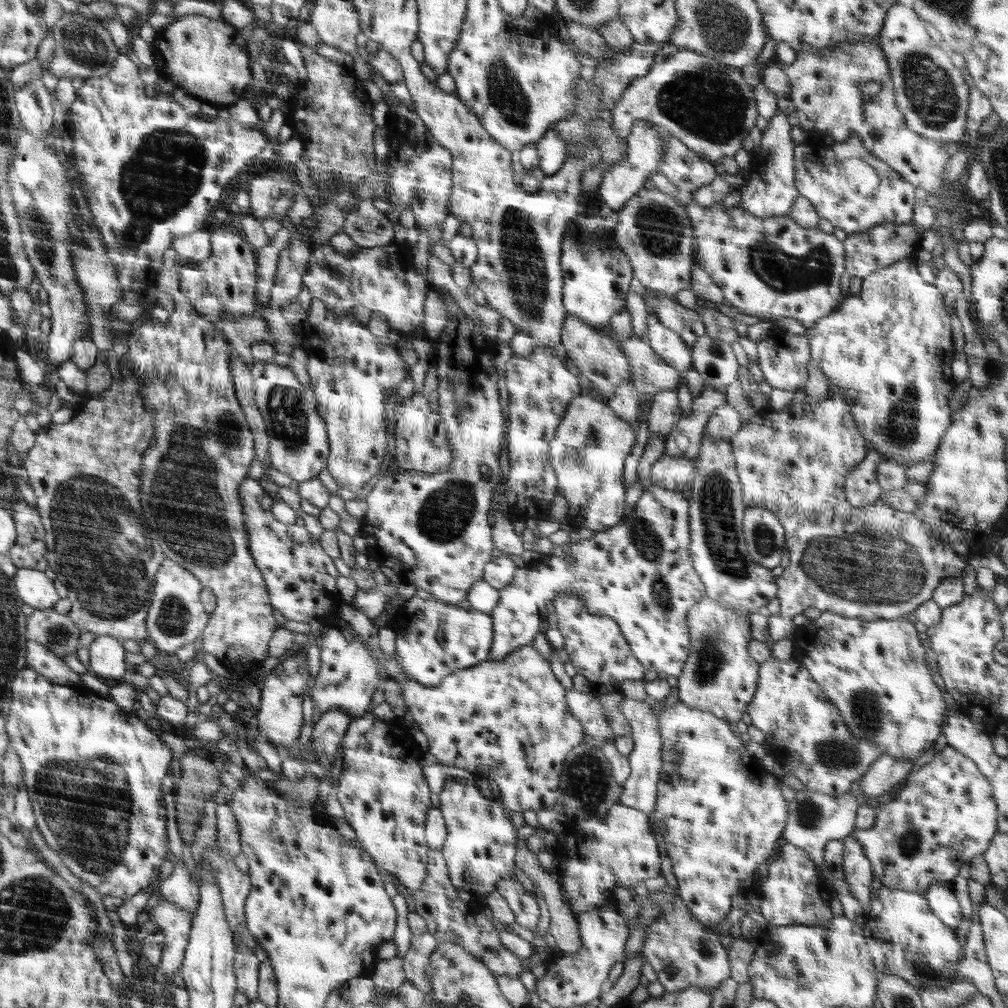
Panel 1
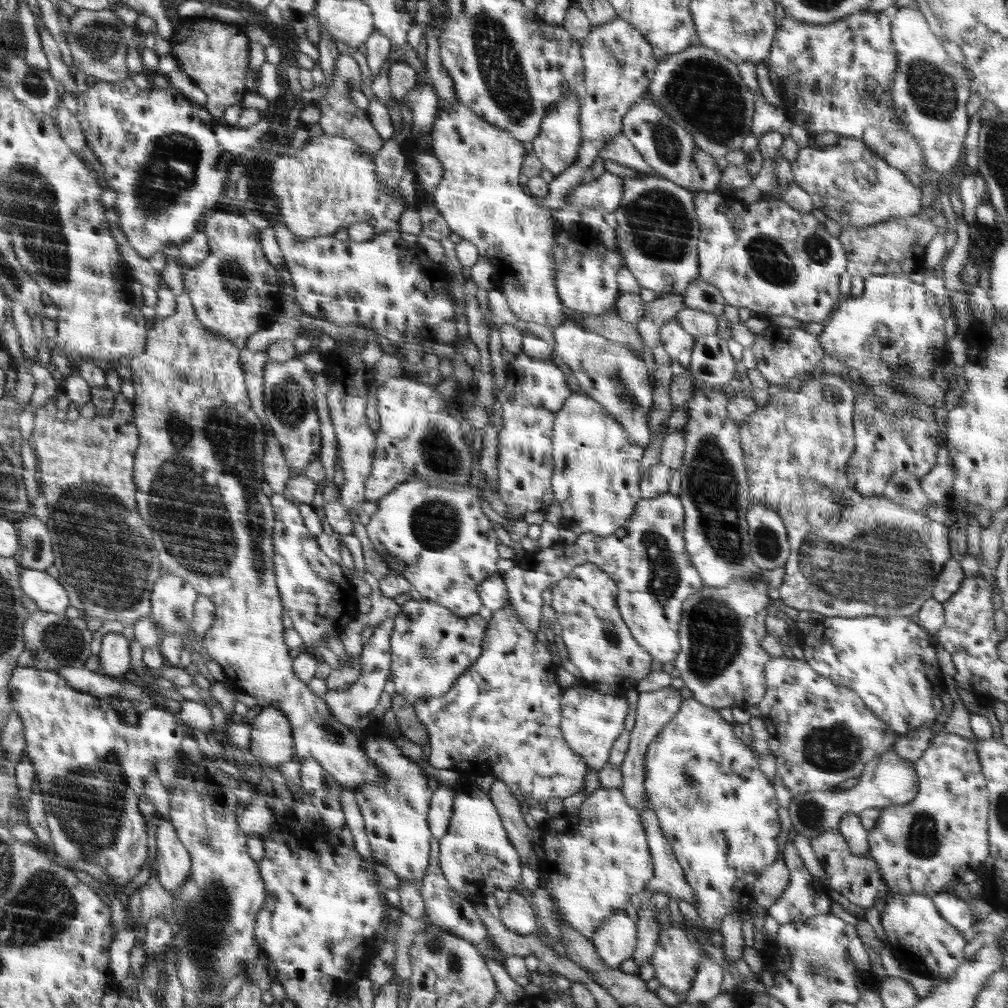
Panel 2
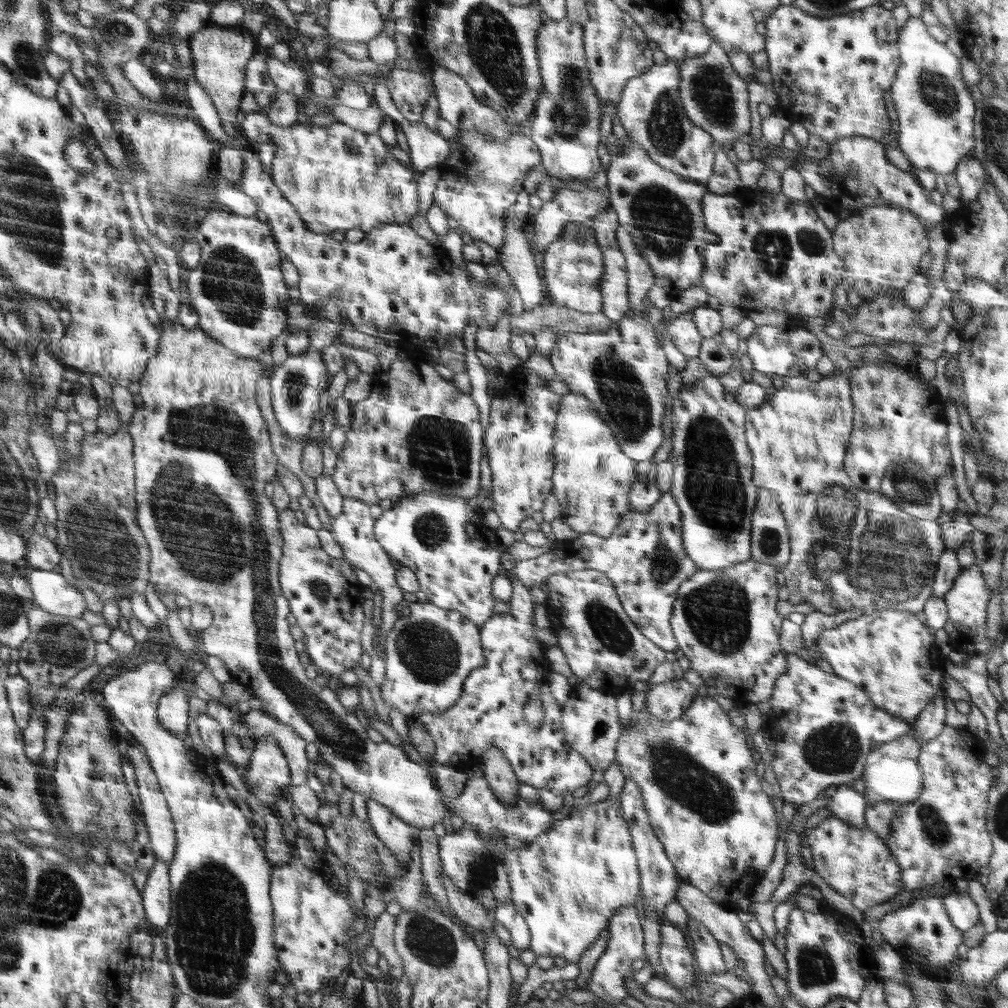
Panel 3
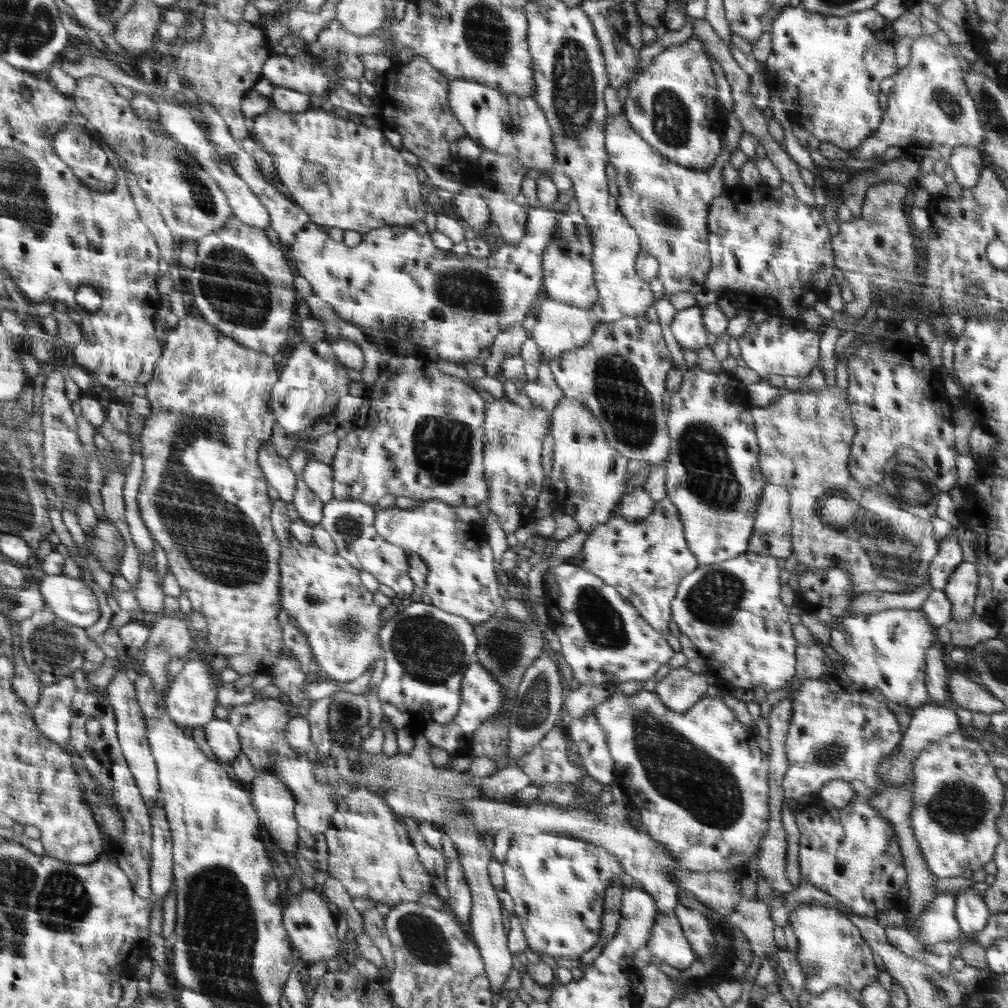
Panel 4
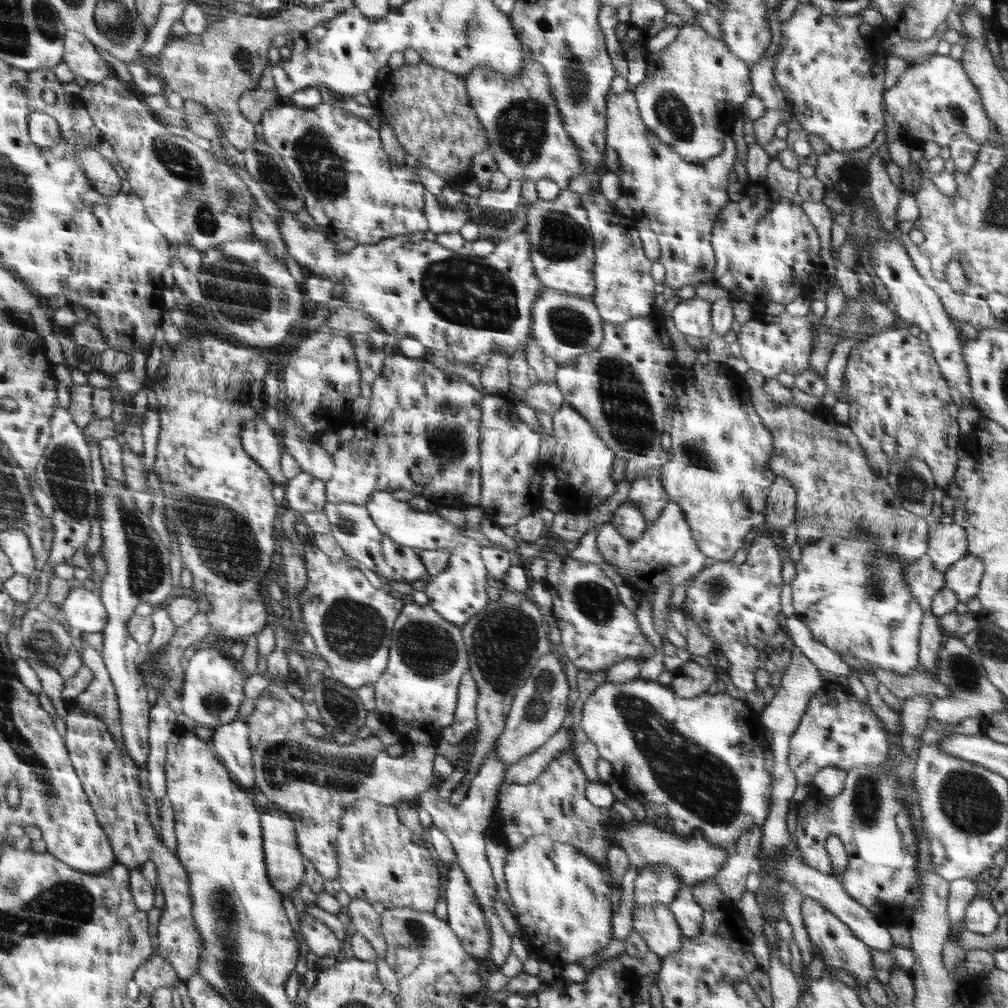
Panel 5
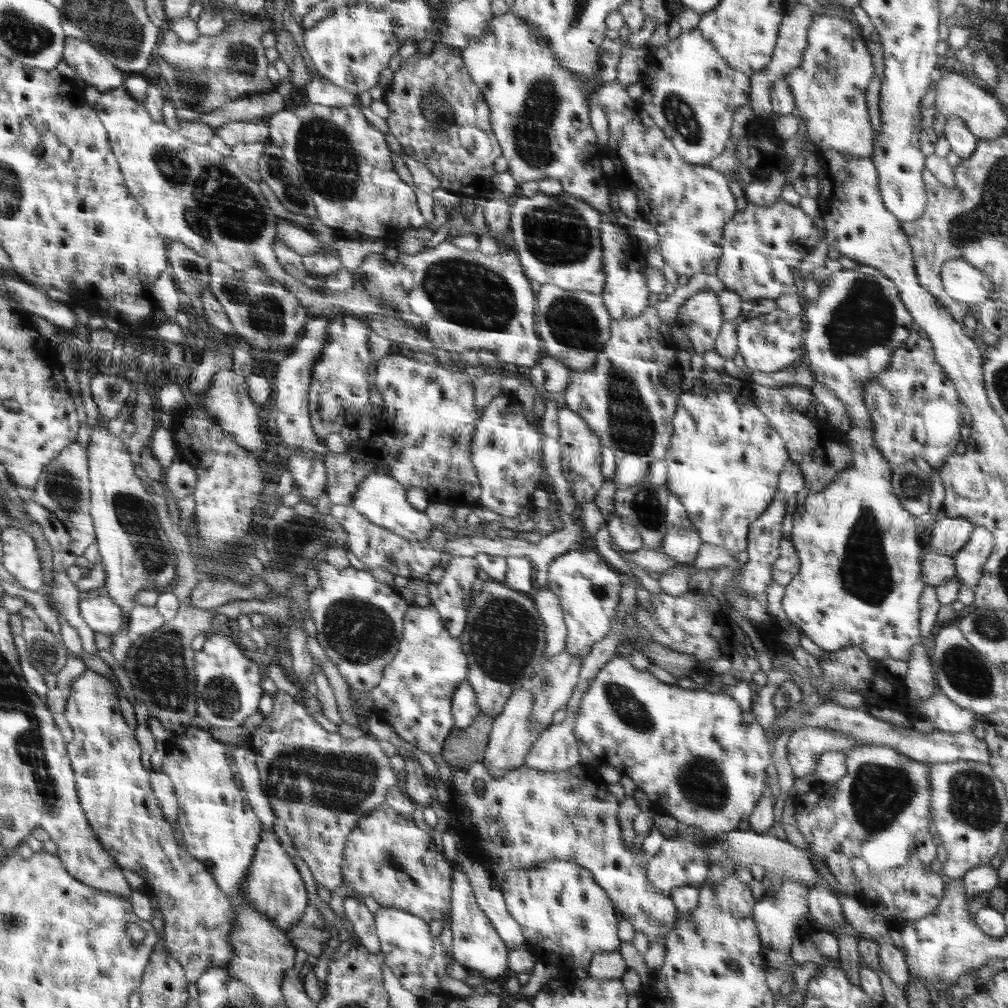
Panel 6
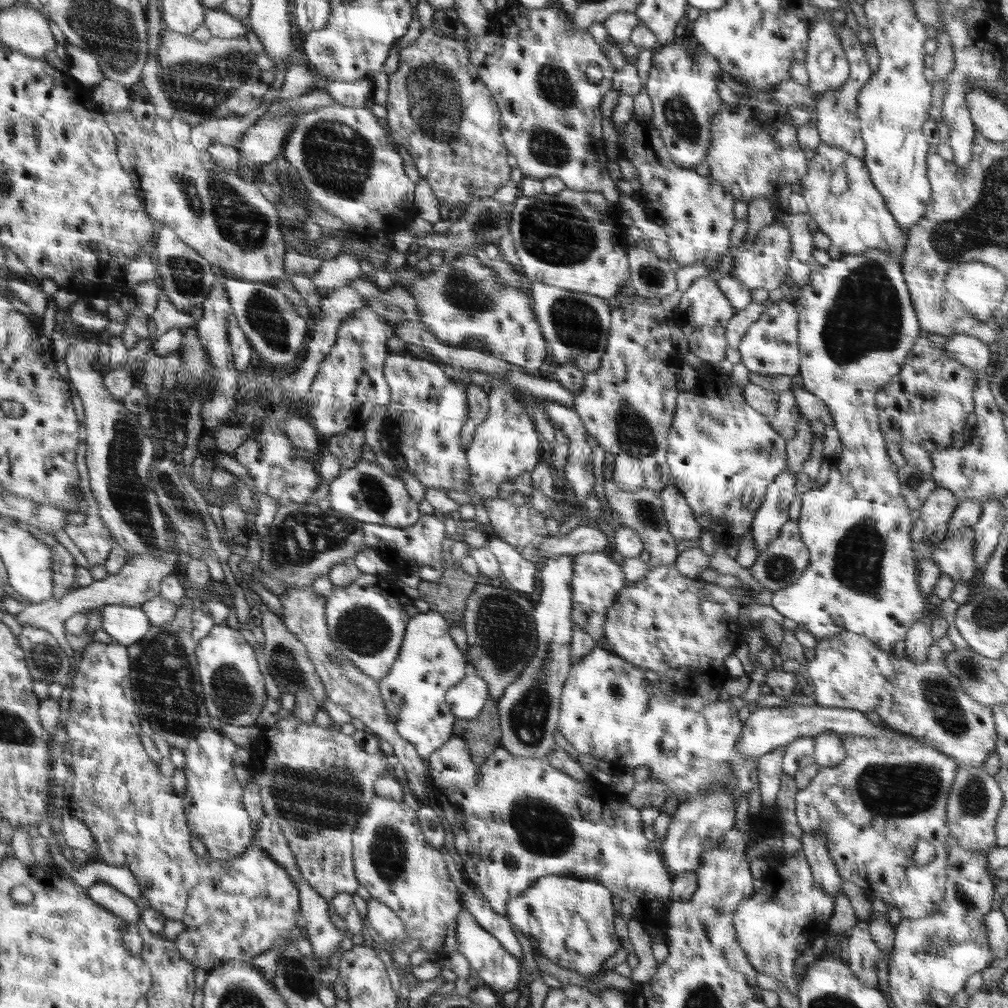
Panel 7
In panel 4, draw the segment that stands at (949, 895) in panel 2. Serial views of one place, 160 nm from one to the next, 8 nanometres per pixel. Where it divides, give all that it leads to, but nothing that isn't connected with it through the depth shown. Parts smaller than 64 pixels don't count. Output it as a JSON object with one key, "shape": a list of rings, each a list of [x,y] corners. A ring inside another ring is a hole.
{"shape":[[[976,891],[958,892],[956,894],[954,914],[961,932],[975,933],[982,930],[991,912],[984,902],[982,894]]]}

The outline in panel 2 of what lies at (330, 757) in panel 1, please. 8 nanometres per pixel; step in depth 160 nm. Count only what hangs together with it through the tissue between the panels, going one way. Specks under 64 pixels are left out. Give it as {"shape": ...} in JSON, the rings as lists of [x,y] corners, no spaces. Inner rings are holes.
{"shape":[[[386,619],[379,627],[374,629],[370,641],[364,643],[361,660],[361,676],[357,678],[354,685],[348,688],[334,688],[323,696],[324,703],[329,706],[334,714],[334,719],[346,724],[348,728],[357,728],[361,718],[366,717],[371,711],[379,707],[380,695],[388,682],[391,674],[391,634],[394,630],[394,619]]]}

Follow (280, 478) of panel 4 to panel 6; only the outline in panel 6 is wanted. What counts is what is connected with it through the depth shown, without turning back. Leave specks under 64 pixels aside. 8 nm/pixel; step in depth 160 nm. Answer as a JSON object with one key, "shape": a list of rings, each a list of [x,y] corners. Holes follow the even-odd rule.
{"shape":[[[218,370],[212,379],[209,392],[205,394],[203,407],[210,411],[226,432],[233,434],[238,444],[246,447],[251,453],[265,450],[265,438],[261,429],[262,421],[256,411],[256,404],[248,396],[246,381],[237,373]]]}

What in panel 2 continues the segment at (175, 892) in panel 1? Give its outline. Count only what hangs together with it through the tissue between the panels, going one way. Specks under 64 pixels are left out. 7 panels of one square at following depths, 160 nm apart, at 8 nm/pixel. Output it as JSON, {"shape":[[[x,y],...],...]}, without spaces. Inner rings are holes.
{"shape":[[[161,815],[154,838],[157,847],[157,881],[164,890],[172,893],[187,881],[191,858],[178,839],[174,826]]]}

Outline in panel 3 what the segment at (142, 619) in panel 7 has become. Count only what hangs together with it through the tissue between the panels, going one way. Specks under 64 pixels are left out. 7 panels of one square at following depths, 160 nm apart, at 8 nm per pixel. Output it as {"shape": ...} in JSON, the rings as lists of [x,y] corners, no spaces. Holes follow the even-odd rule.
{"shape":[[[34,569],[27,575],[33,602],[42,610],[67,617],[80,617],[87,609],[83,595],[66,582],[62,573]]]}

